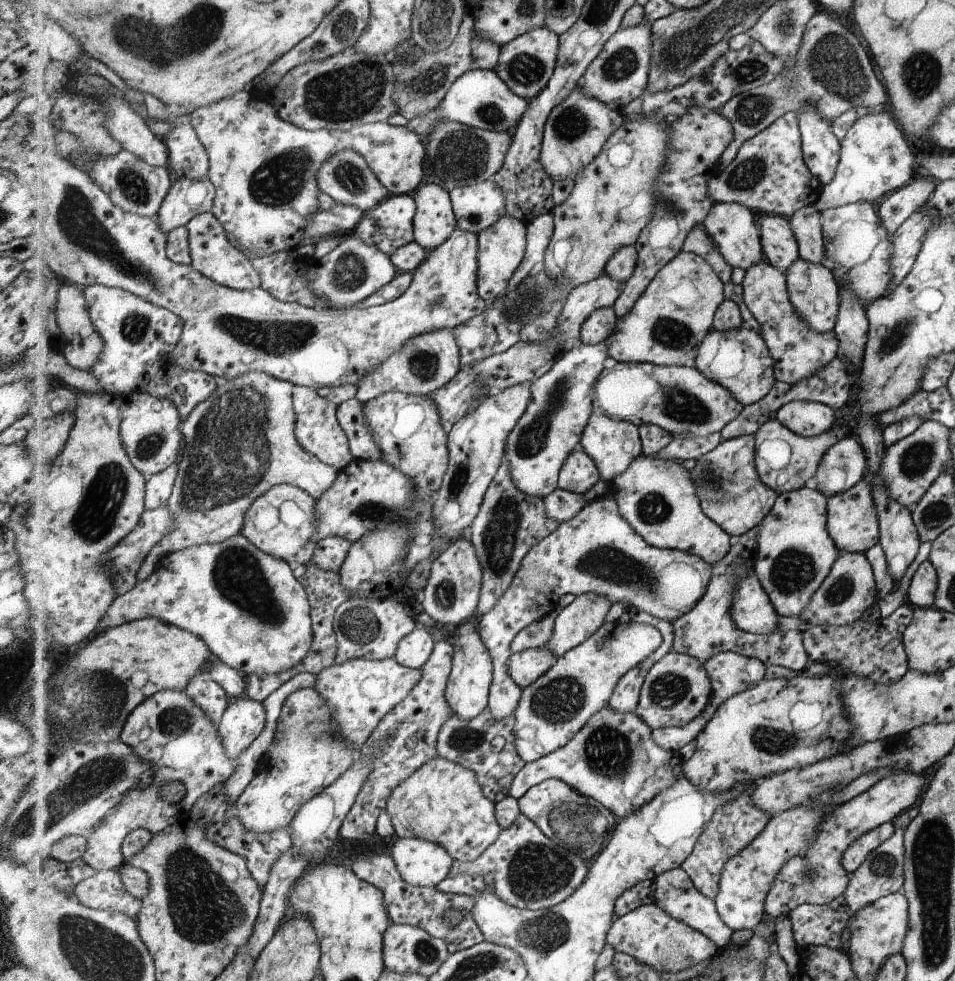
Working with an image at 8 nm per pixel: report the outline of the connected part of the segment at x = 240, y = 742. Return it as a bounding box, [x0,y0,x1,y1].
[218,696,267,761]

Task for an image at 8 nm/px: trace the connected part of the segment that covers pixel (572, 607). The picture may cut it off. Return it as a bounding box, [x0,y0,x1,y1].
[547,592,612,659]

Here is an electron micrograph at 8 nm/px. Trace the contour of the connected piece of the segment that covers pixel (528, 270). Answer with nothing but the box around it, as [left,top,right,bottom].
[508,213,555,290]

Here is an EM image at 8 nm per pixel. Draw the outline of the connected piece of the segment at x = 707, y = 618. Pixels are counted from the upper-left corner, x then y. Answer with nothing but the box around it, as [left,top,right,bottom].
[672,525,811,674]

